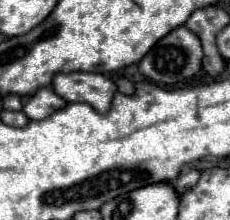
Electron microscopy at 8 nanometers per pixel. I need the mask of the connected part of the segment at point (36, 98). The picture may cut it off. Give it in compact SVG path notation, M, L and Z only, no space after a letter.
M40 88L34 96L30 96L26 100L26 104L22 106L22 112L30 120L42 120L64 106L66 106L66 102L58 94L54 94L50 88Z

